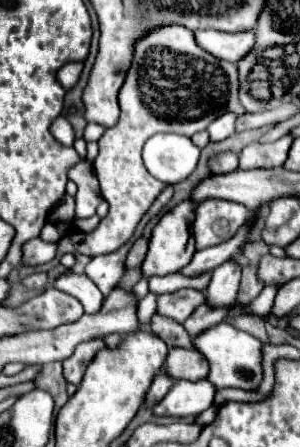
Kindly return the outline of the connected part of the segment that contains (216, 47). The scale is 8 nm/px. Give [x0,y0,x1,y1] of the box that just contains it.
[196,31,256,61]

